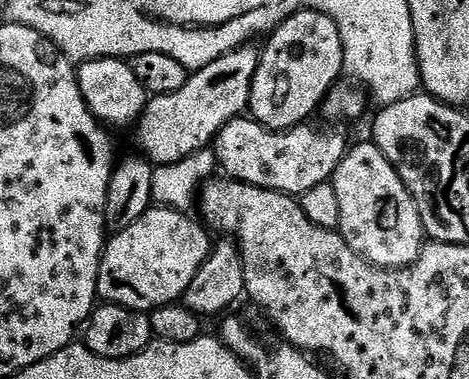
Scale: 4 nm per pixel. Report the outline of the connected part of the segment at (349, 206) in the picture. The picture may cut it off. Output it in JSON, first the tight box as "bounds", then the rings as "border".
{"bounds":[332,142,424,268],"border":[[[367,142],[355,148],[353,145],[335,170],[332,183],[340,202],[337,231],[356,254],[381,268],[407,268],[416,262],[424,243],[420,210],[414,195],[404,186],[400,174],[392,162],[384,158],[377,144]]]}

